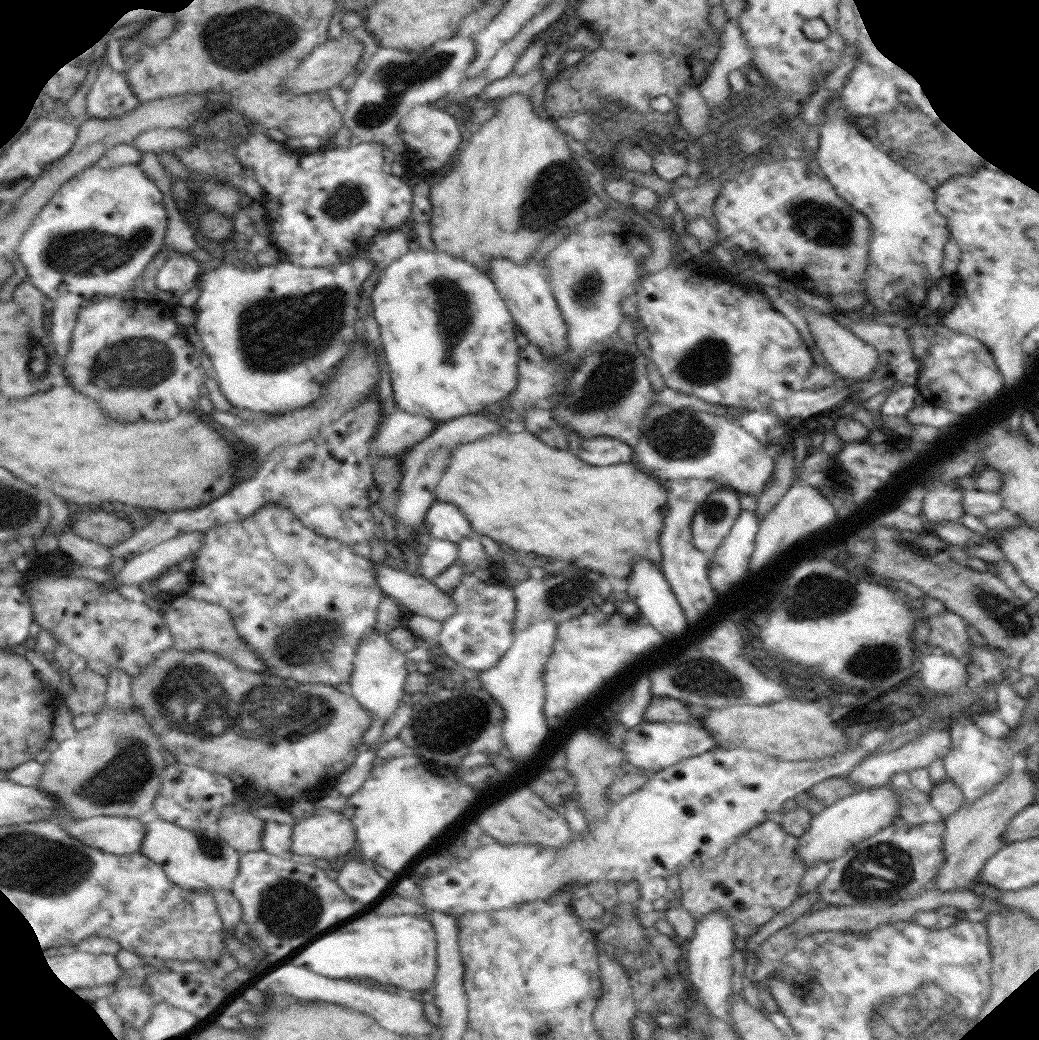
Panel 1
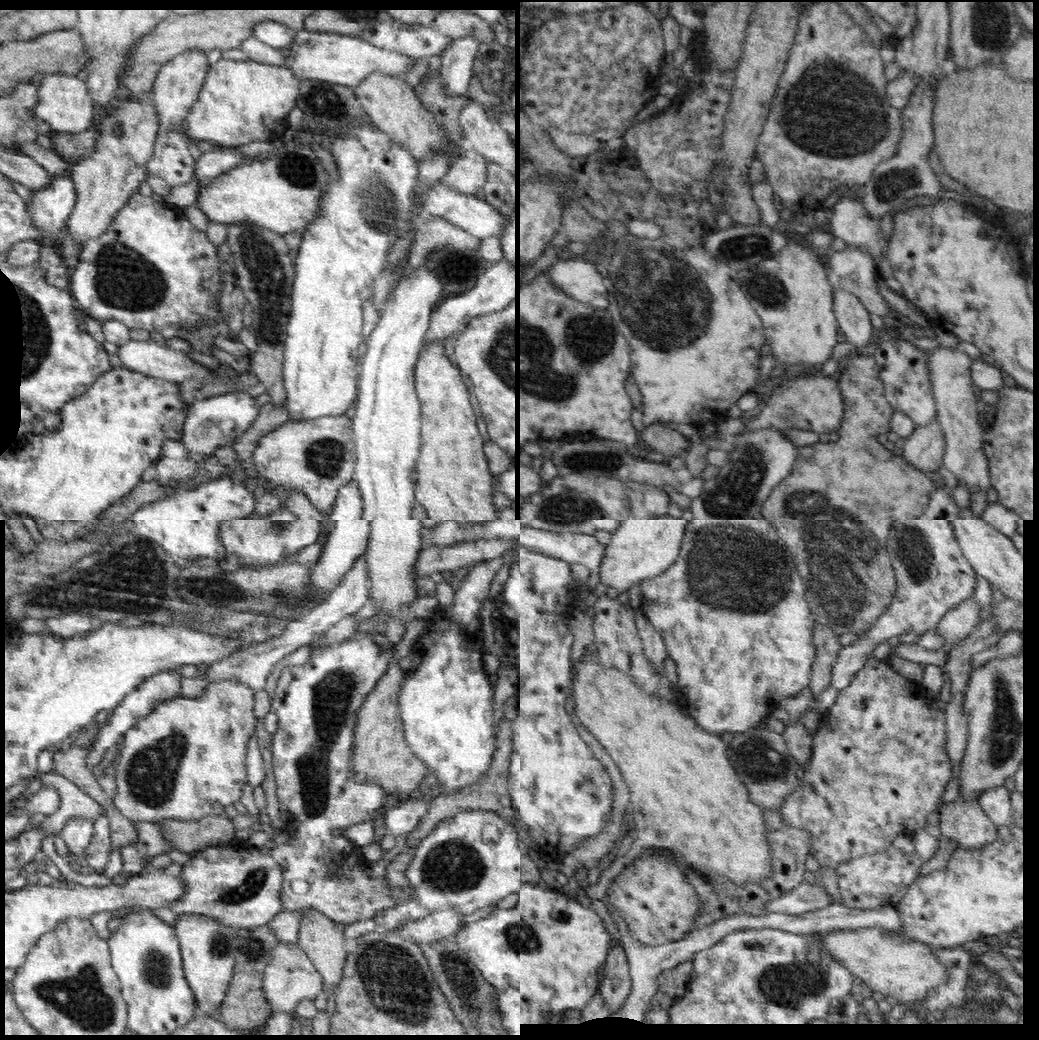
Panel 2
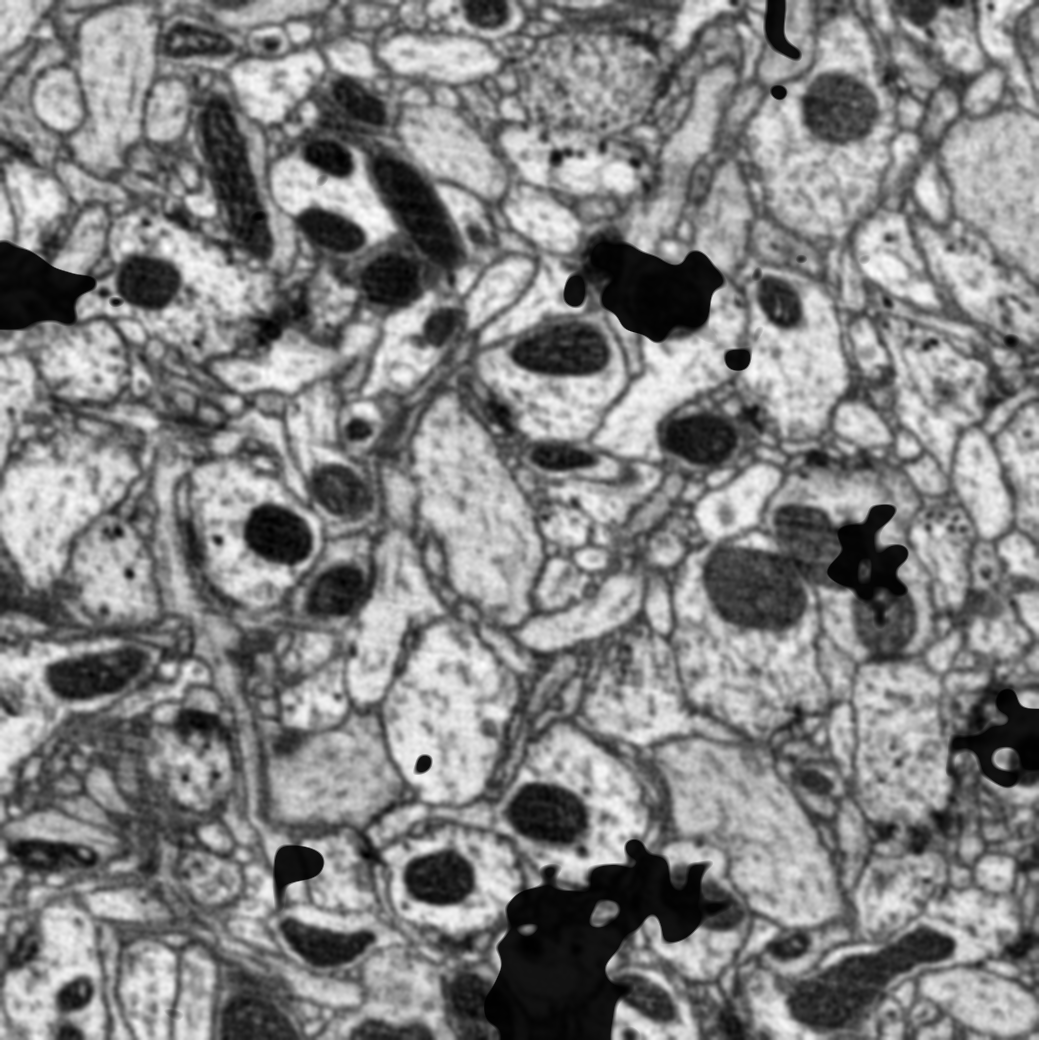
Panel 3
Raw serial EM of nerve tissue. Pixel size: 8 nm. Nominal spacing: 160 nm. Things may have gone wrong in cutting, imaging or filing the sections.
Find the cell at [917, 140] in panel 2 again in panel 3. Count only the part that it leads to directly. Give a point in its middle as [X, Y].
[905, 147]

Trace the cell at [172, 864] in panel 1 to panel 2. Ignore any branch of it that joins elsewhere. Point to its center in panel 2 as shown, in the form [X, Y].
[949, 370]

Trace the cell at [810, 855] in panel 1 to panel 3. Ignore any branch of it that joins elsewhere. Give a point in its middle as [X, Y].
[440, 58]

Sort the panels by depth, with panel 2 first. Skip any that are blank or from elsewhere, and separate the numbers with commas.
2, 3, 1

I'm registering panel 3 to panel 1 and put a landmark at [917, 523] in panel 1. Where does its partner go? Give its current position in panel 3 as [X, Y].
[227, 221]

